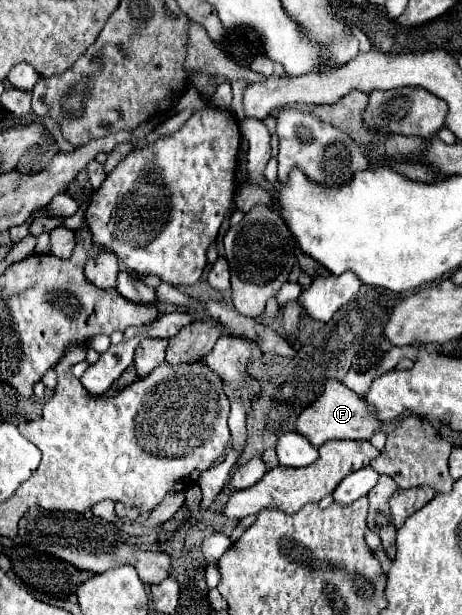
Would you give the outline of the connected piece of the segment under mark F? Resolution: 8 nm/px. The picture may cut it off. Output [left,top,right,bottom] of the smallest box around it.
[294,379,382,447]

